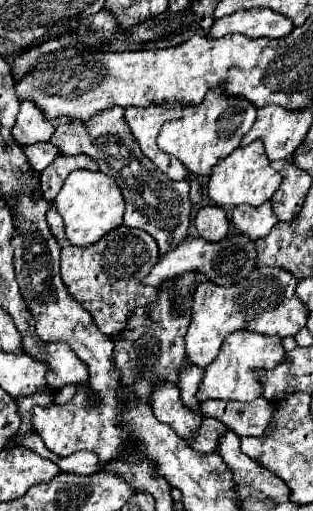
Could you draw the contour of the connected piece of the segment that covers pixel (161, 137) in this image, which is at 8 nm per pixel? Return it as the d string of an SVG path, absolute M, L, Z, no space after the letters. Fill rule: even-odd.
M220 90L208 92L202 104L184 106L184 116L180 120L164 124L158 134L158 148L178 158L192 176L208 178L212 174L212 166L240 146L242 136L252 128L254 120L256 108L248 100L226 96Z

